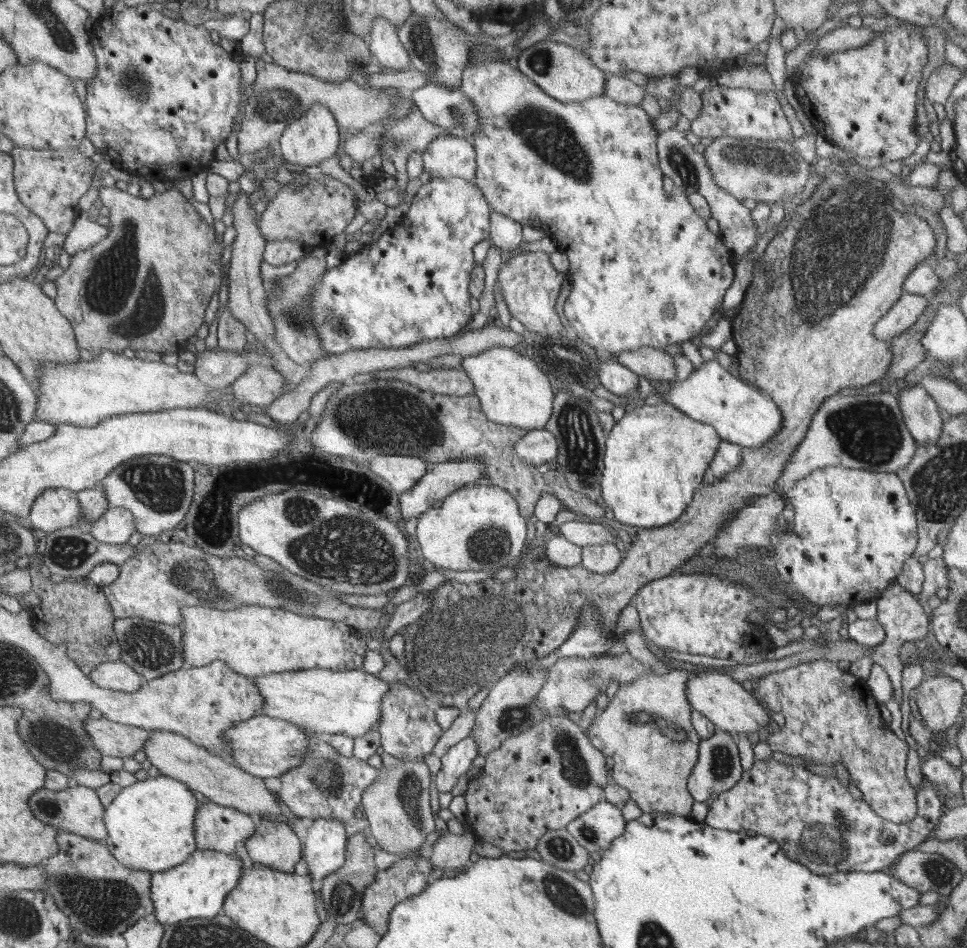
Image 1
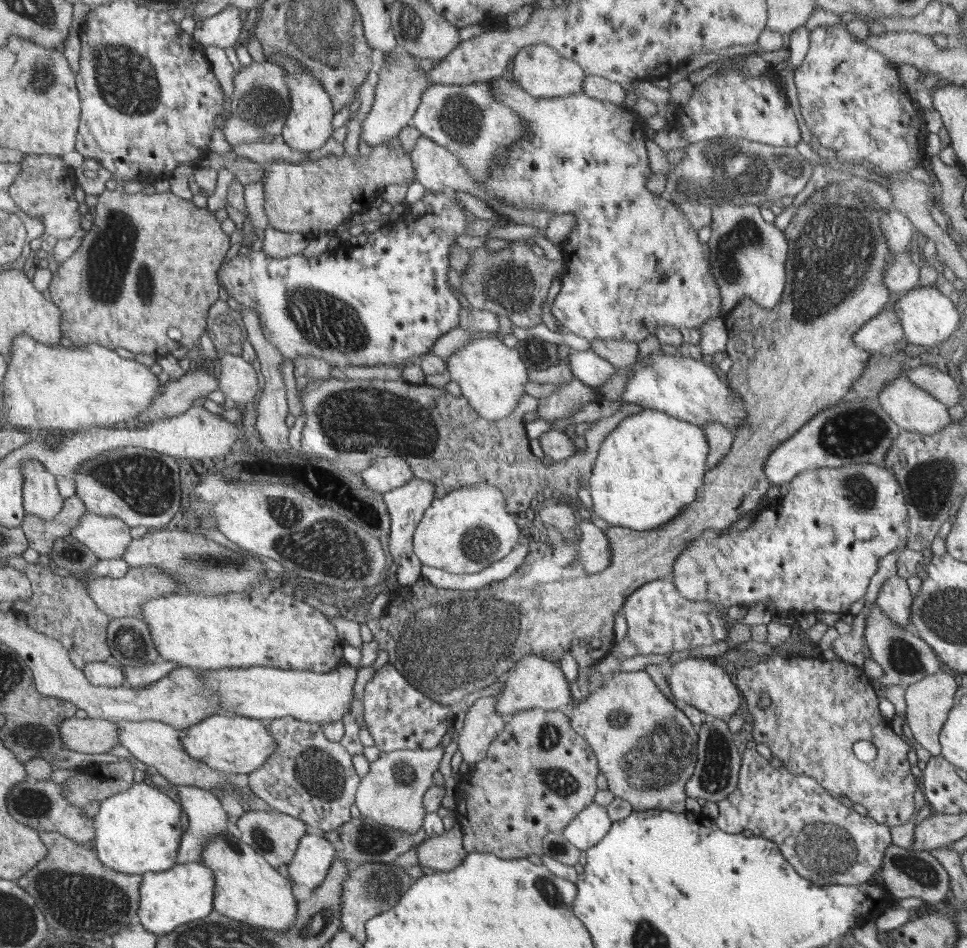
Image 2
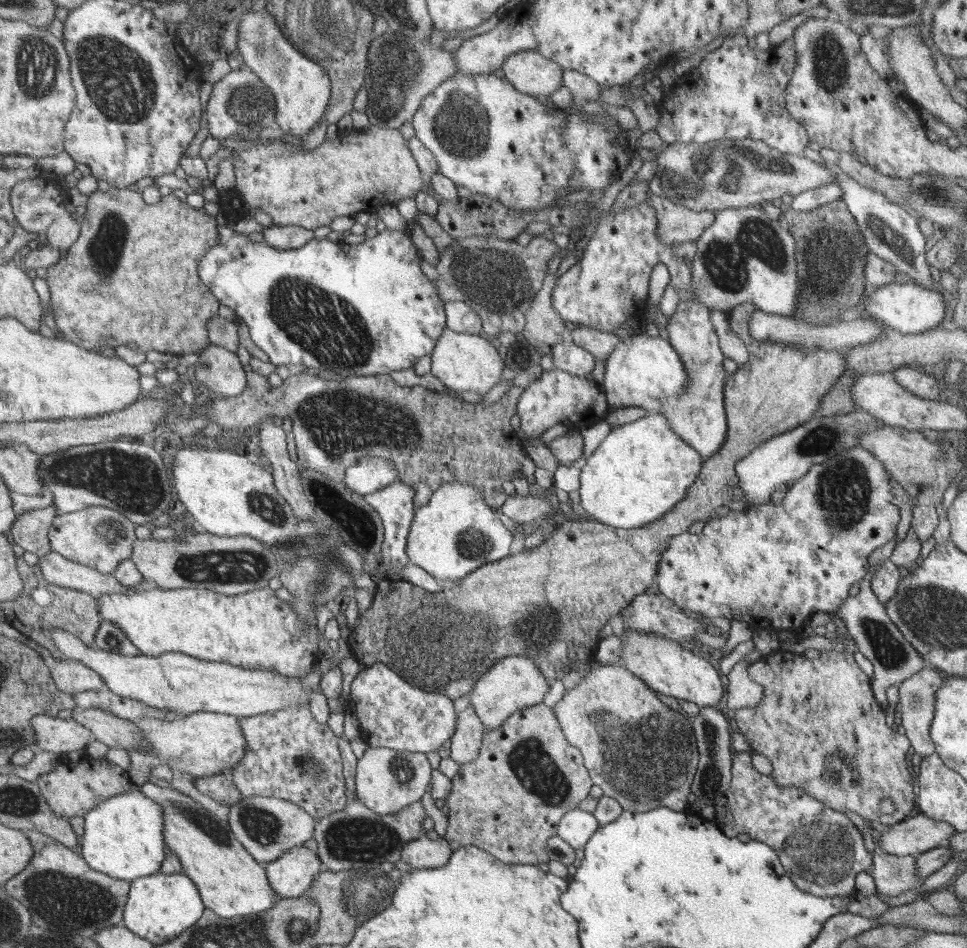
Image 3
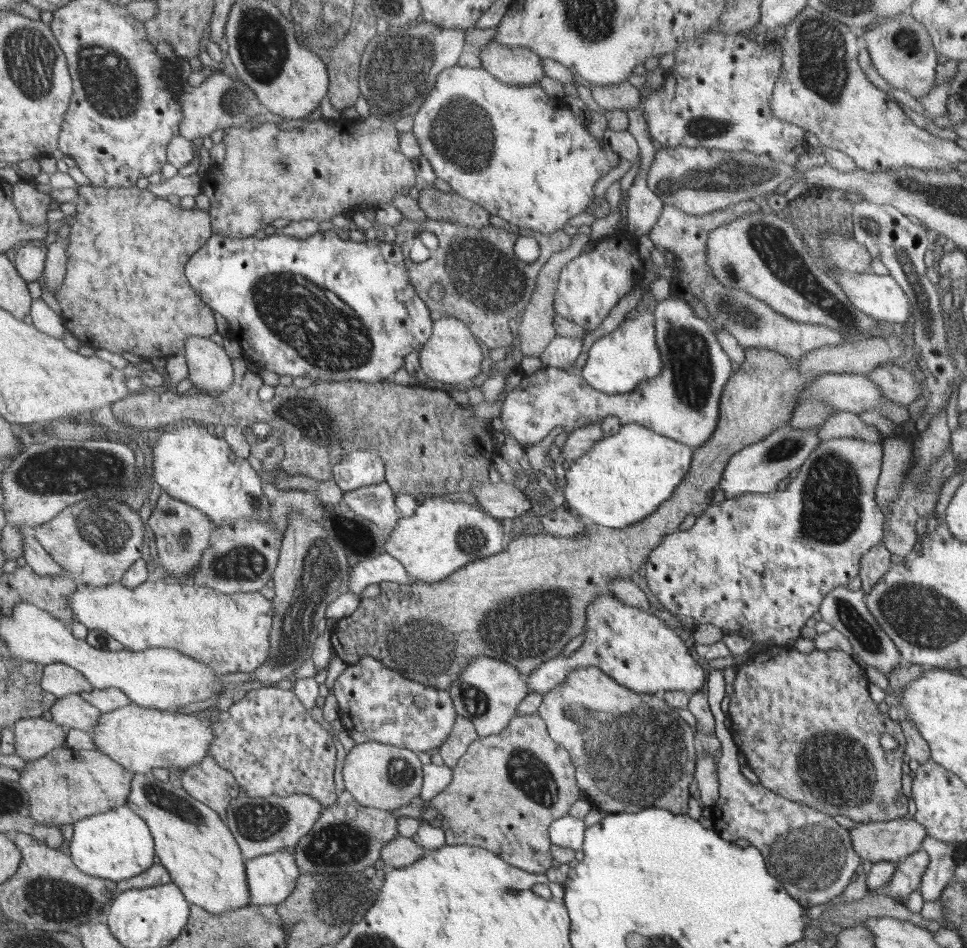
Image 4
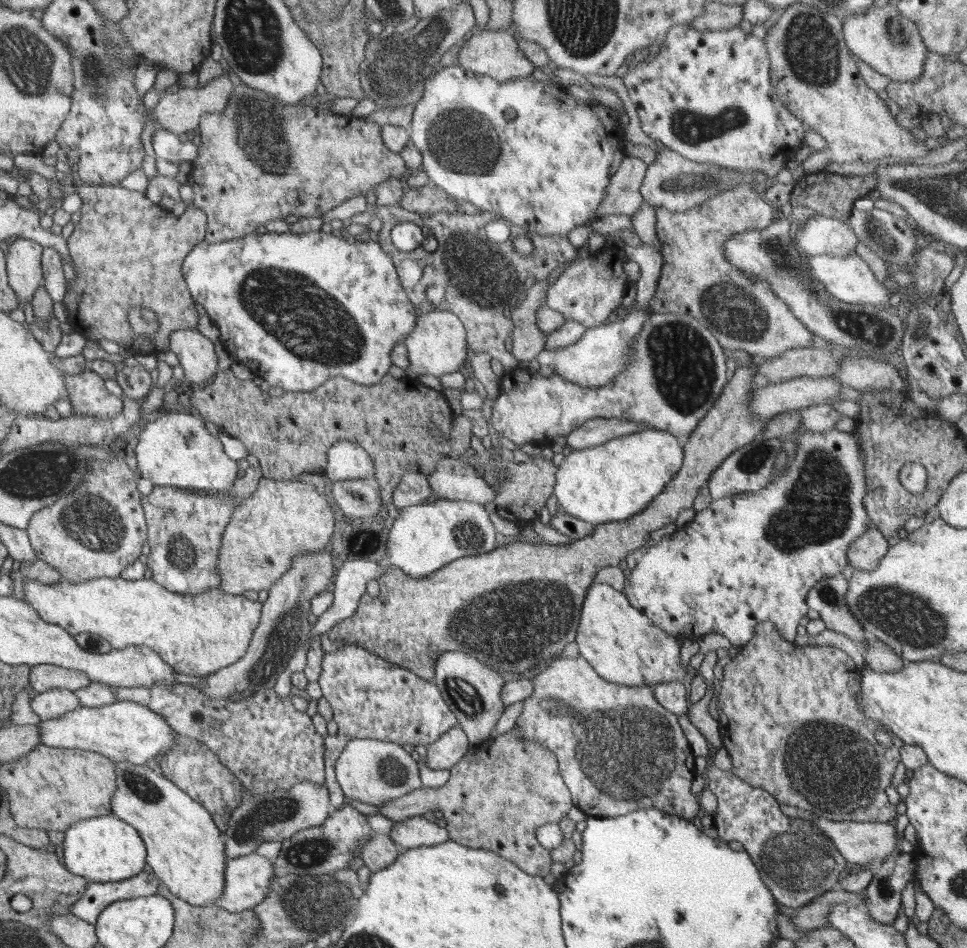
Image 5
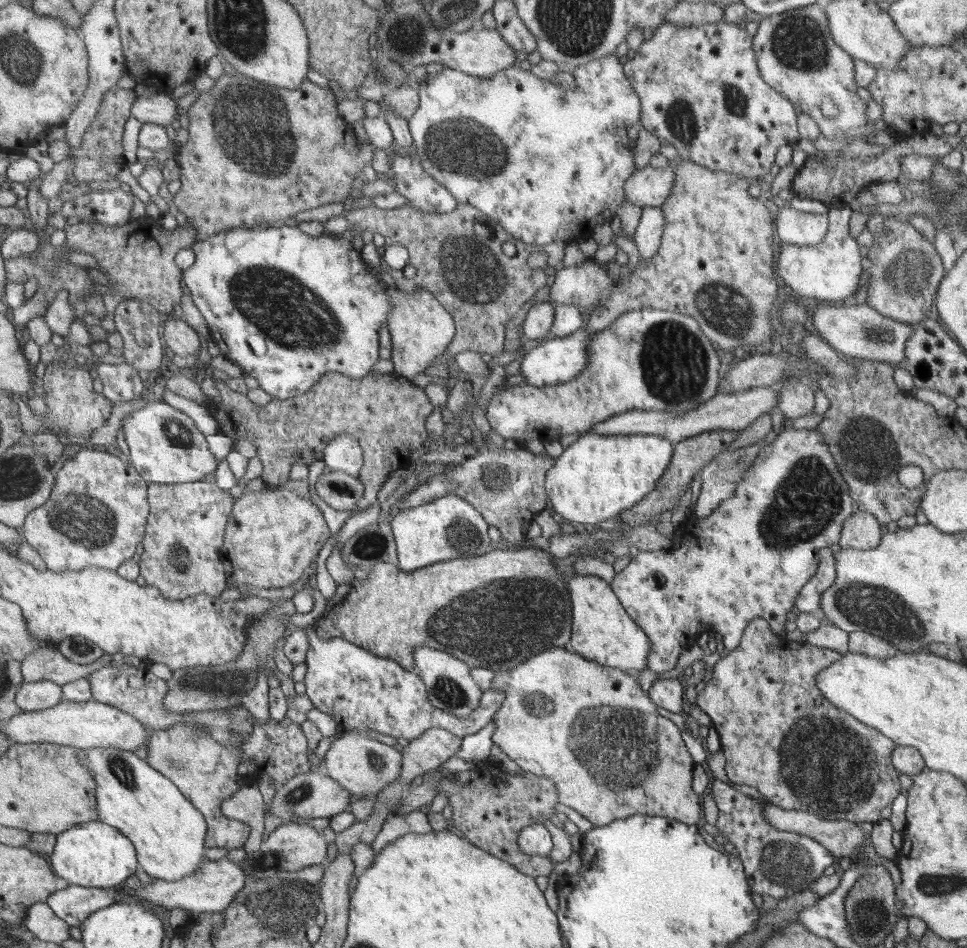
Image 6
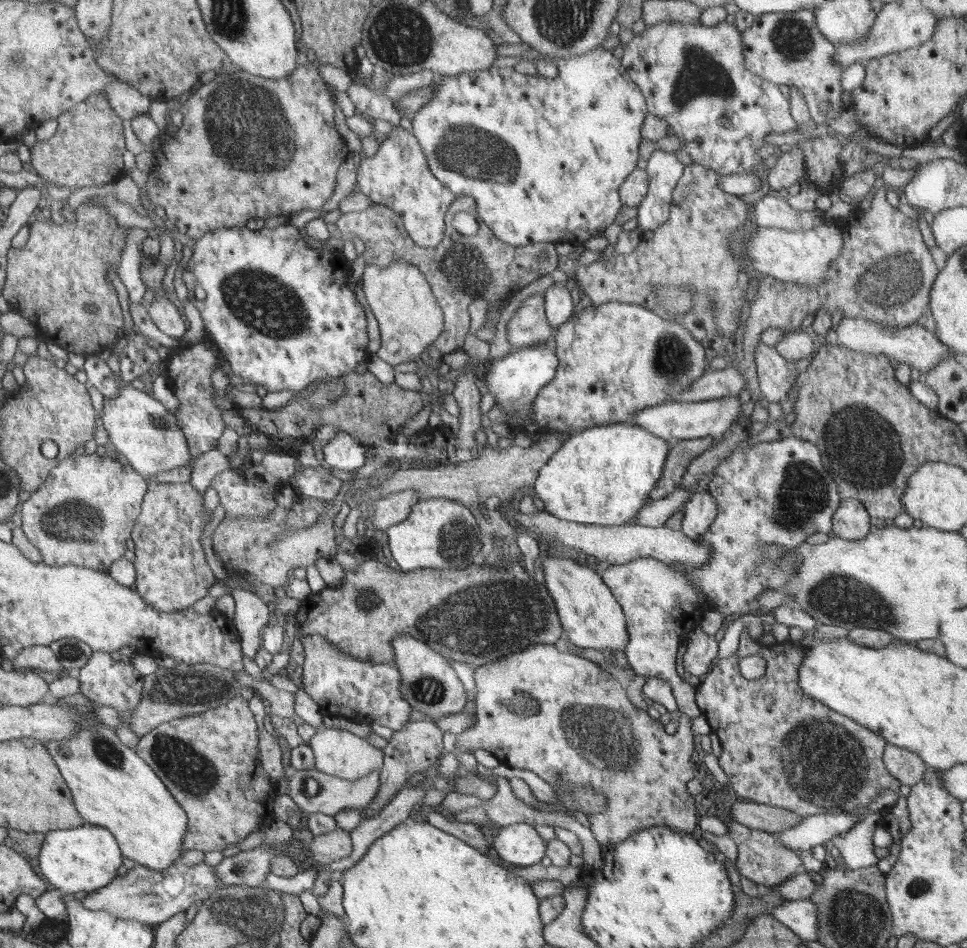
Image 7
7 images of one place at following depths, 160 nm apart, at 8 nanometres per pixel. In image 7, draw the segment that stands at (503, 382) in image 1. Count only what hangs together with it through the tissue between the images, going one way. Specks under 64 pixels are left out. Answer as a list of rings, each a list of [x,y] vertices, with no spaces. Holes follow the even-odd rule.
[[[393,259],[386,268],[368,261],[362,278],[364,294],[380,327],[381,347],[377,356],[393,367],[419,360],[444,329],[444,314],[425,273],[417,265]]]

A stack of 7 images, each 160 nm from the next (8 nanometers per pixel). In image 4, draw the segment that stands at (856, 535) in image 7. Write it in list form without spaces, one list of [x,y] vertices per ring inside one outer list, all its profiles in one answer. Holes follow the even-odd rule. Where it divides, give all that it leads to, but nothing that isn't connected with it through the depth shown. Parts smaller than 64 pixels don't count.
[[[882,542],[861,556],[859,576],[862,582],[861,588],[865,594],[870,592],[887,570],[890,570],[893,557],[894,555],[882,545]]]

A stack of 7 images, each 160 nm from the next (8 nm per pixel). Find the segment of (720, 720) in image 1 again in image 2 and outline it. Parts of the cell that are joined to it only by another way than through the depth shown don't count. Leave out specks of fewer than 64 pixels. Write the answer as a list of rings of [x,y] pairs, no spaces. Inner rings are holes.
[[[687,658],[680,662],[672,663],[671,673],[665,673],[667,682],[679,703],[690,705],[711,718],[729,720],[732,714],[740,710],[740,694],[730,680],[730,676],[722,670],[722,664],[716,666],[716,660]]]

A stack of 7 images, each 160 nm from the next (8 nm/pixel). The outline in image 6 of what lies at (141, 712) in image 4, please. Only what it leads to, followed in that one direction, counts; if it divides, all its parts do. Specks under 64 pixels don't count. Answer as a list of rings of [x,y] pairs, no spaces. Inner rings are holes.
[[[94,698],[88,702],[62,700],[60,704],[46,710],[24,711],[8,720],[1,731],[9,736],[12,743],[52,742],[75,749],[120,748],[130,752],[140,748],[148,736],[146,725],[138,717]]]

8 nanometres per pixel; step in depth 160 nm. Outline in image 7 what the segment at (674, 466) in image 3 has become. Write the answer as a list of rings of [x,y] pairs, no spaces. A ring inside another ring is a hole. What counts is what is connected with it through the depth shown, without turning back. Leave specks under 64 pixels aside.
[[[614,423],[610,425],[592,427],[583,430],[582,432],[575,431],[571,434],[570,438],[565,439],[564,444],[562,444],[562,446],[553,454],[550,460],[548,460],[548,463],[542,465],[531,491],[537,494],[538,498],[544,502],[548,513],[555,517],[561,517],[562,520],[600,526],[631,524],[636,514],[638,514],[638,510],[650,502],[649,496],[652,490],[656,488],[658,480],[660,480],[663,475],[666,456],[669,456],[668,444],[666,444],[666,440],[662,437],[654,436],[653,433],[648,432],[646,429],[640,428],[636,425]]]

